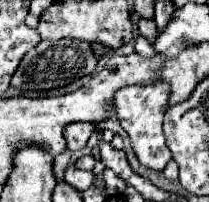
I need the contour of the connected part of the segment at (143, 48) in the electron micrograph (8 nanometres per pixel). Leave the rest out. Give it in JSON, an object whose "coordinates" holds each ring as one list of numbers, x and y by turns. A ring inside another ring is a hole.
{"coordinates":[[142,35,137,37,134,44,134,49,136,53,145,58,151,58,157,55,157,52,153,49,153,46]]}

